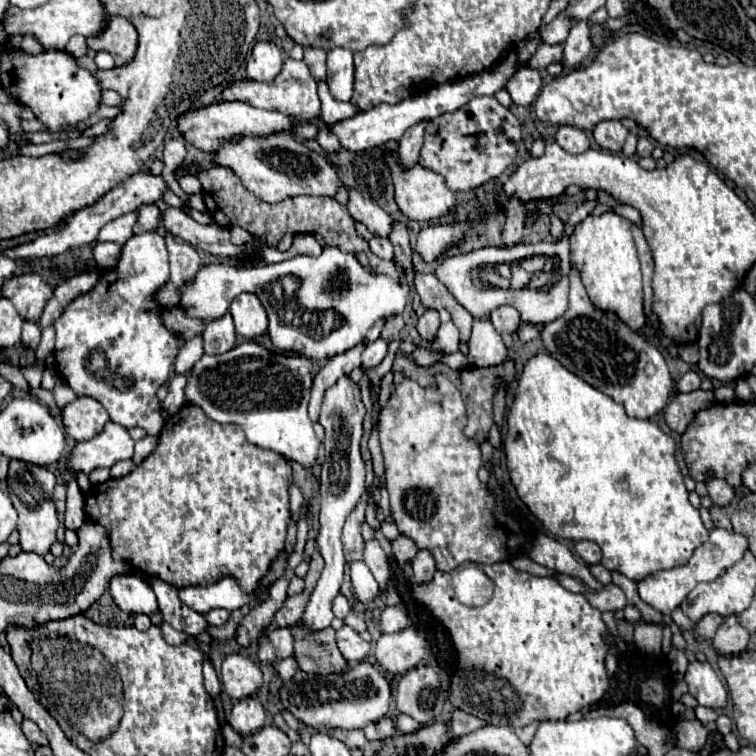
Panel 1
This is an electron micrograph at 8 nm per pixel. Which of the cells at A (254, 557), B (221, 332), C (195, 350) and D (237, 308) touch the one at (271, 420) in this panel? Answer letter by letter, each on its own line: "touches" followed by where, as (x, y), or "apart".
A: touches (242, 431)
B: touches (223, 351)
C: touches (194, 362)
D: touches (248, 339)

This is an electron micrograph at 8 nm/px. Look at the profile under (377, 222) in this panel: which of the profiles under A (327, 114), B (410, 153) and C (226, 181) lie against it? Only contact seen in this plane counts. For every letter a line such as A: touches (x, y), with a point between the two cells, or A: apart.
A: apart
B: apart
C: touches (350, 214)

